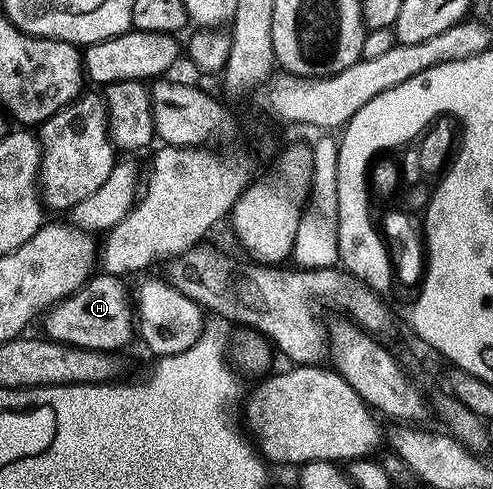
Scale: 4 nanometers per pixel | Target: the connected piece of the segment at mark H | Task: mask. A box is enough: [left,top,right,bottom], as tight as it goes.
[43,274,134,352]

